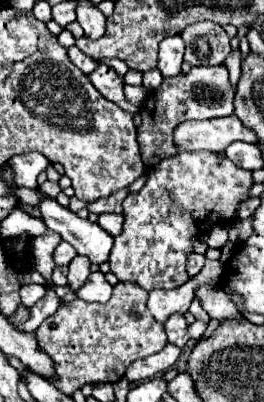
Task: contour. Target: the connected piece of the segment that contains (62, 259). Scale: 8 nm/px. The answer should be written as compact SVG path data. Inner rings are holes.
M61 242L53 253L53 260L56 266L68 266L71 260L77 256L75 248L69 242Z

